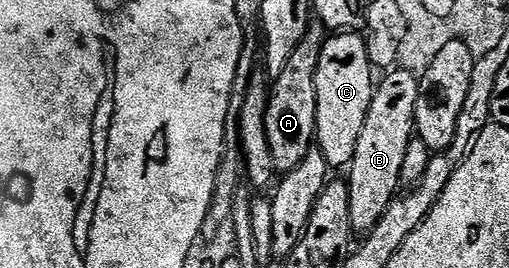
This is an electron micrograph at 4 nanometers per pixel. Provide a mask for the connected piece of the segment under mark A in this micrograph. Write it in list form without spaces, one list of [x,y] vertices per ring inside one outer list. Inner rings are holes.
[[[315,28],[309,29],[301,43],[294,49],[293,55],[286,62],[282,74],[271,83],[266,108],[266,140],[270,140],[272,168],[277,175],[283,176],[298,168],[306,160],[309,150],[313,149],[316,136],[316,69],[320,59],[320,49],[324,47],[325,35],[320,35]]]

